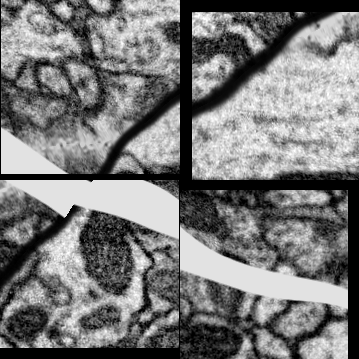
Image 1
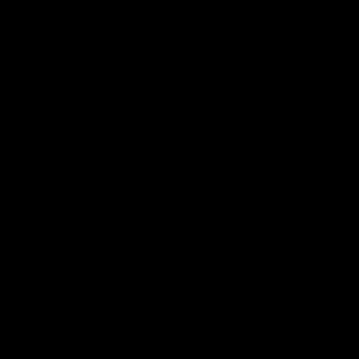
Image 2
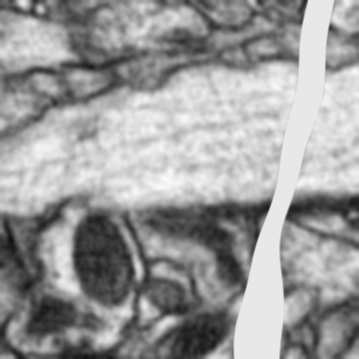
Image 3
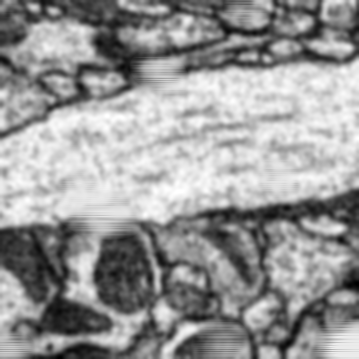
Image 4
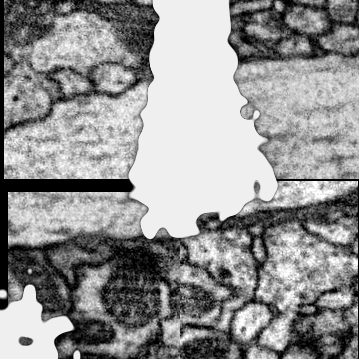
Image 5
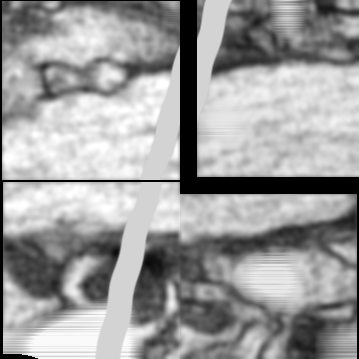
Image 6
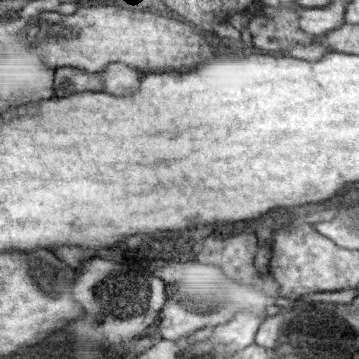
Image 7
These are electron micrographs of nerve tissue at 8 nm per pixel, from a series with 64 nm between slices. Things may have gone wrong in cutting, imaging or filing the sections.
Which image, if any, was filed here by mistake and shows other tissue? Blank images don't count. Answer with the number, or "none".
none

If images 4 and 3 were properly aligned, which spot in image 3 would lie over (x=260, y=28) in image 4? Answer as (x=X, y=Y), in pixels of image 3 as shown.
(x=242, y=24)

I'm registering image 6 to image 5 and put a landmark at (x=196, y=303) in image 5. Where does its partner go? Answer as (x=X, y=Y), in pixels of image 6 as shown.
(x=208, y=321)

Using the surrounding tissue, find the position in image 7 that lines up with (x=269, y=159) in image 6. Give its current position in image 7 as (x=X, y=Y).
(x=241, y=158)

